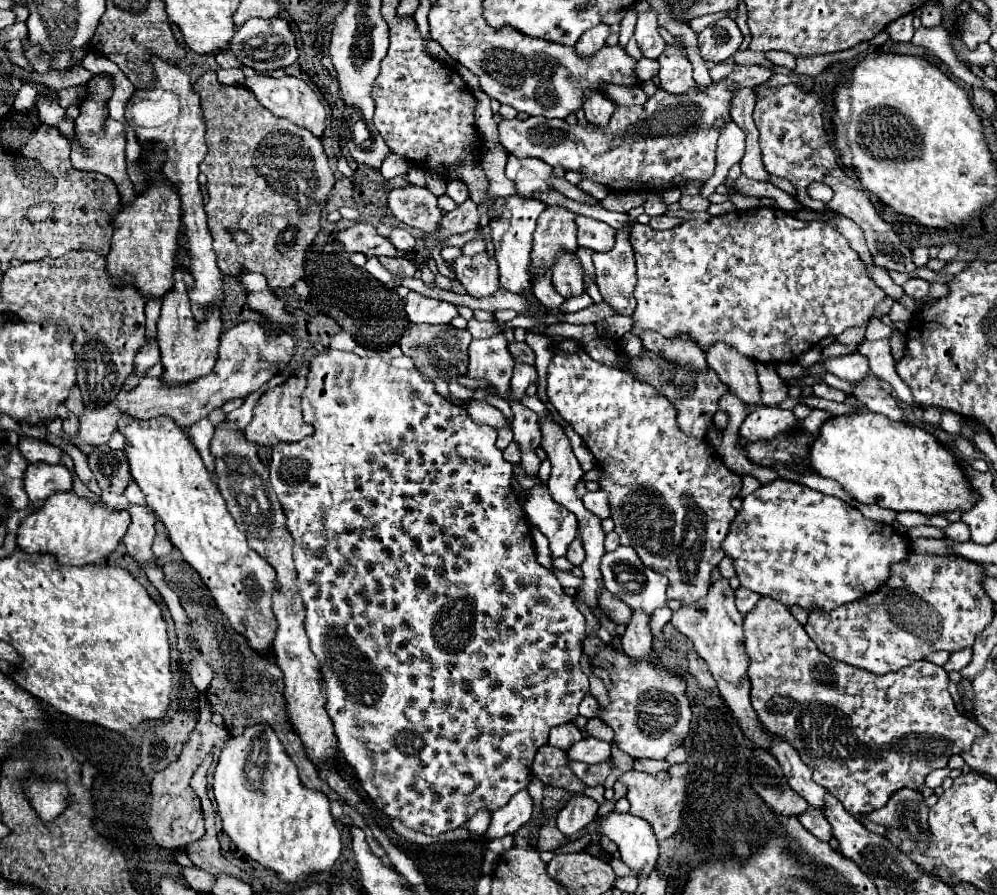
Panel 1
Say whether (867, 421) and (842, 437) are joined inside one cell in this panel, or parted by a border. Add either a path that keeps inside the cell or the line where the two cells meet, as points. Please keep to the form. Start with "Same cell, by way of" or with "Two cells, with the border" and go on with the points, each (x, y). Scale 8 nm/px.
Same cell, by way of (857, 435)

